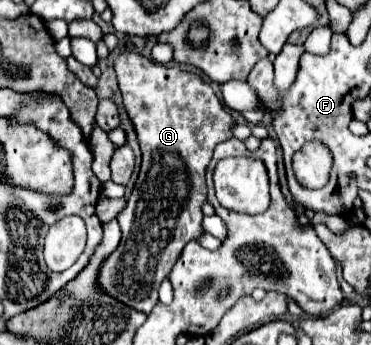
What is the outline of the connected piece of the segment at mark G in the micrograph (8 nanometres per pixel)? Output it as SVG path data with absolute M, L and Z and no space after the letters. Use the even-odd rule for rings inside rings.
M124 51L120 57L116 57L114 69L118 75L126 111L134 121L138 133L138 141L142 149L142 167L134 191L126 207L118 215L118 223L122 227L122 241L118 249L104 261L98 283L106 293L116 297L118 301L138 311L150 313L158 301L158 287L174 267L174 261L180 257L184 245L204 233L202 231L202 217L204 217L202 203L206 201L204 173L212 159L214 147L222 141L232 139L232 129L236 127L236 121L224 109L220 99L214 95L212 87L186 69L172 67L172 65L166 67L162 63L156 63L144 55L130 53L130 51ZM180 159L186 169L186 175L182 179L180 179Z

